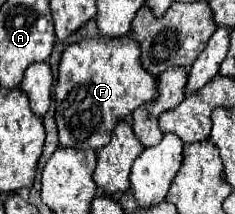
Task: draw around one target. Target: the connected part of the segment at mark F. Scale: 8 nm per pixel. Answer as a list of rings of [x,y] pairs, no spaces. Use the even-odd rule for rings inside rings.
[[[131,36],[119,40],[81,40],[67,46],[61,56],[55,94],[55,122],[59,146],[99,152],[111,138],[113,128],[137,108],[157,96],[157,80],[139,64],[139,44]]]

